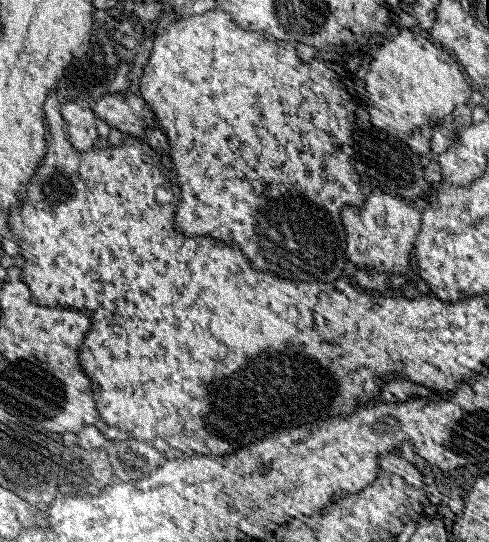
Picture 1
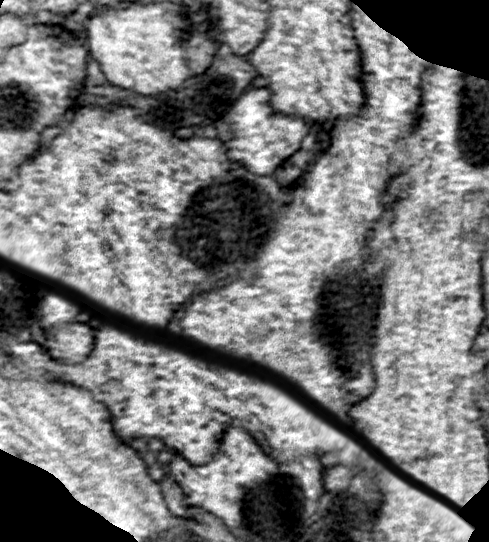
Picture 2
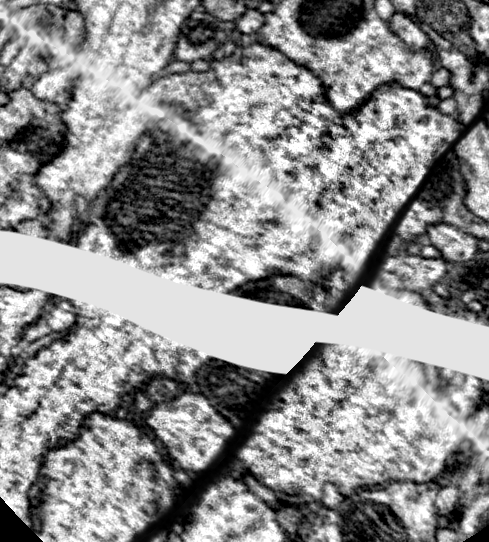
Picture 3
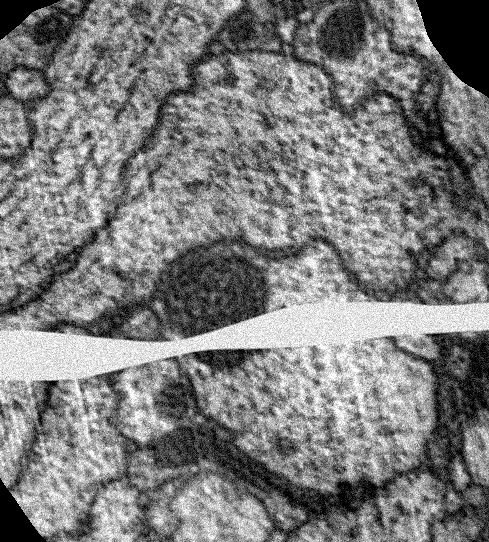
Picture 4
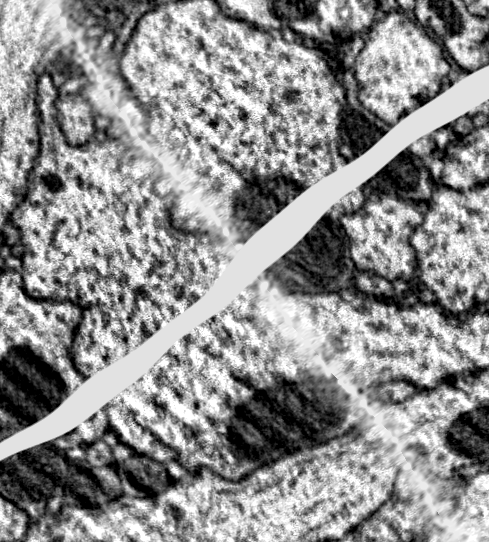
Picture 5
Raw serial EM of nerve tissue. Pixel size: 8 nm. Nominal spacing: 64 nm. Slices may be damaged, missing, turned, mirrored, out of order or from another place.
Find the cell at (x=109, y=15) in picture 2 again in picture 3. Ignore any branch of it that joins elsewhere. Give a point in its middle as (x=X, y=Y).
(x=232, y=536)

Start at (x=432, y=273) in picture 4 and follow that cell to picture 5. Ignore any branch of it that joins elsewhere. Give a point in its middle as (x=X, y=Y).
(x=76, y=121)

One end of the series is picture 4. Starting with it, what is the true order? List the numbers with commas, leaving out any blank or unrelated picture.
4, 2, 5, 1, 3

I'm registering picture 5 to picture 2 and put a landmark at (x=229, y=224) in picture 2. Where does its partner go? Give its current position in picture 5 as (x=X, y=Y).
(x=299, y=254)

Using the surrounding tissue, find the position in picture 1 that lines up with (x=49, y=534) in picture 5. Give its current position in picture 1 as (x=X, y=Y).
(x=41, y=523)

